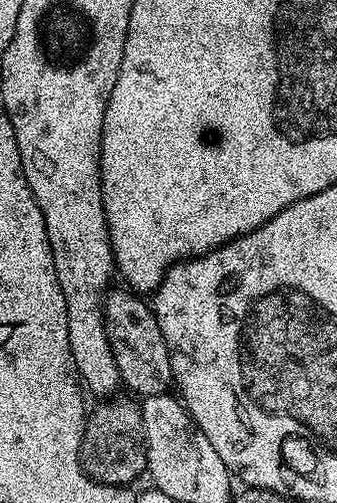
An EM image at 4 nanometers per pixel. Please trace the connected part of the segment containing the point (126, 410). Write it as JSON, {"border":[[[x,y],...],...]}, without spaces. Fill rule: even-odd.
{"border":[[[109,399],[97,410],[88,414],[85,422],[85,439],[81,443],[81,456],[85,472],[104,485],[128,486],[147,469],[145,432],[141,418],[141,406],[136,400],[117,401]]]}

